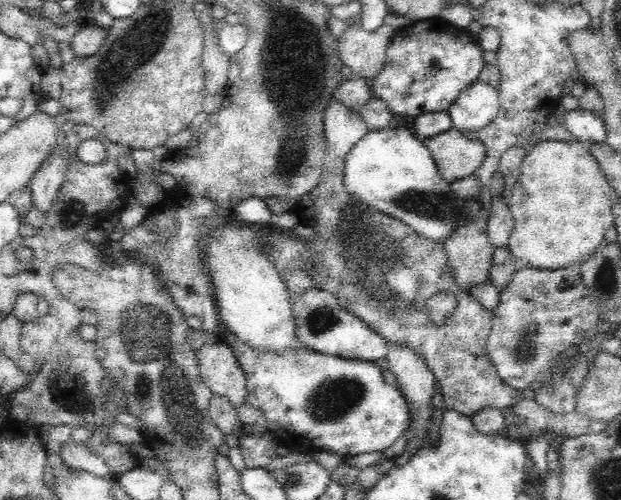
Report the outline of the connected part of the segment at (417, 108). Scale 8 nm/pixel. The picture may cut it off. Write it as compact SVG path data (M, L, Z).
M440 16L413 21L390 39L384 67L370 81L371 93L386 102L395 117L446 112L462 90L478 81L486 65L483 52L469 29L452 27Z

